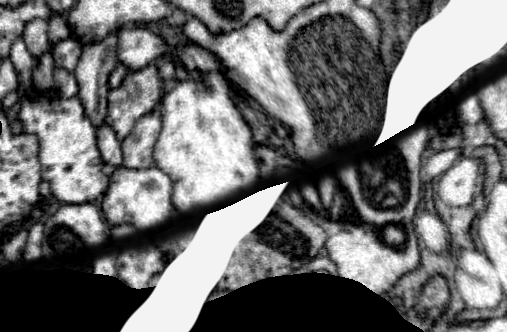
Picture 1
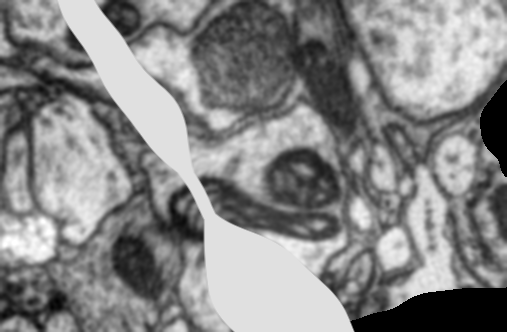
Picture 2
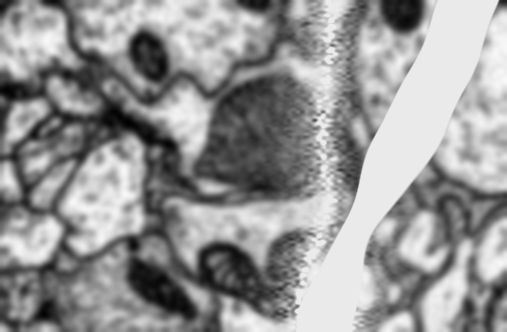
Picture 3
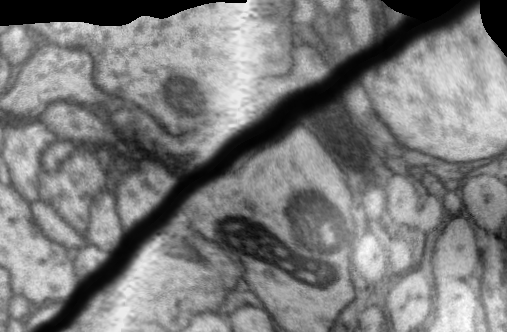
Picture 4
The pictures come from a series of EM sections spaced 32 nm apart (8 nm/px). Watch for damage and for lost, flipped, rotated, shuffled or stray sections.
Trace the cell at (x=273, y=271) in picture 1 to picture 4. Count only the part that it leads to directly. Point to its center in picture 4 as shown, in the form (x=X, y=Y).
(x=166, y=265)

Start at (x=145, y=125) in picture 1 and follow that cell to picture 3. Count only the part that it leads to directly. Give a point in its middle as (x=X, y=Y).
(x=44, y=192)

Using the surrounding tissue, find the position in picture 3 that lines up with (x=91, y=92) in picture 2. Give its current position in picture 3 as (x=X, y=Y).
(x=154, y=132)

